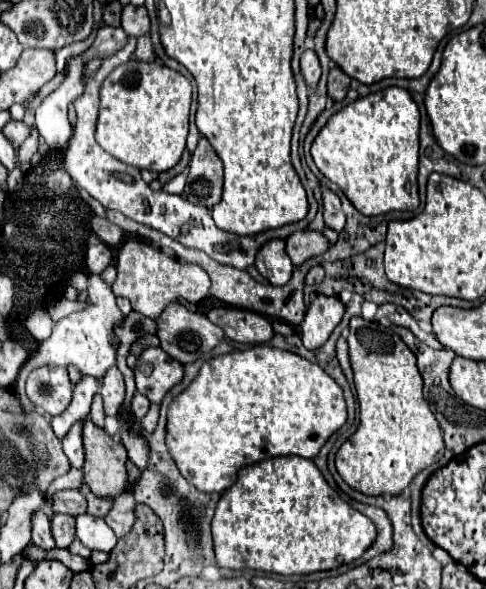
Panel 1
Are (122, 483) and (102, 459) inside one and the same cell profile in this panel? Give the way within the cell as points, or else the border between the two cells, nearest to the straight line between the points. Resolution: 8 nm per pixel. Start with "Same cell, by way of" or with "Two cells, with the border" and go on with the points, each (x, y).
Same cell, by way of (111, 469)

